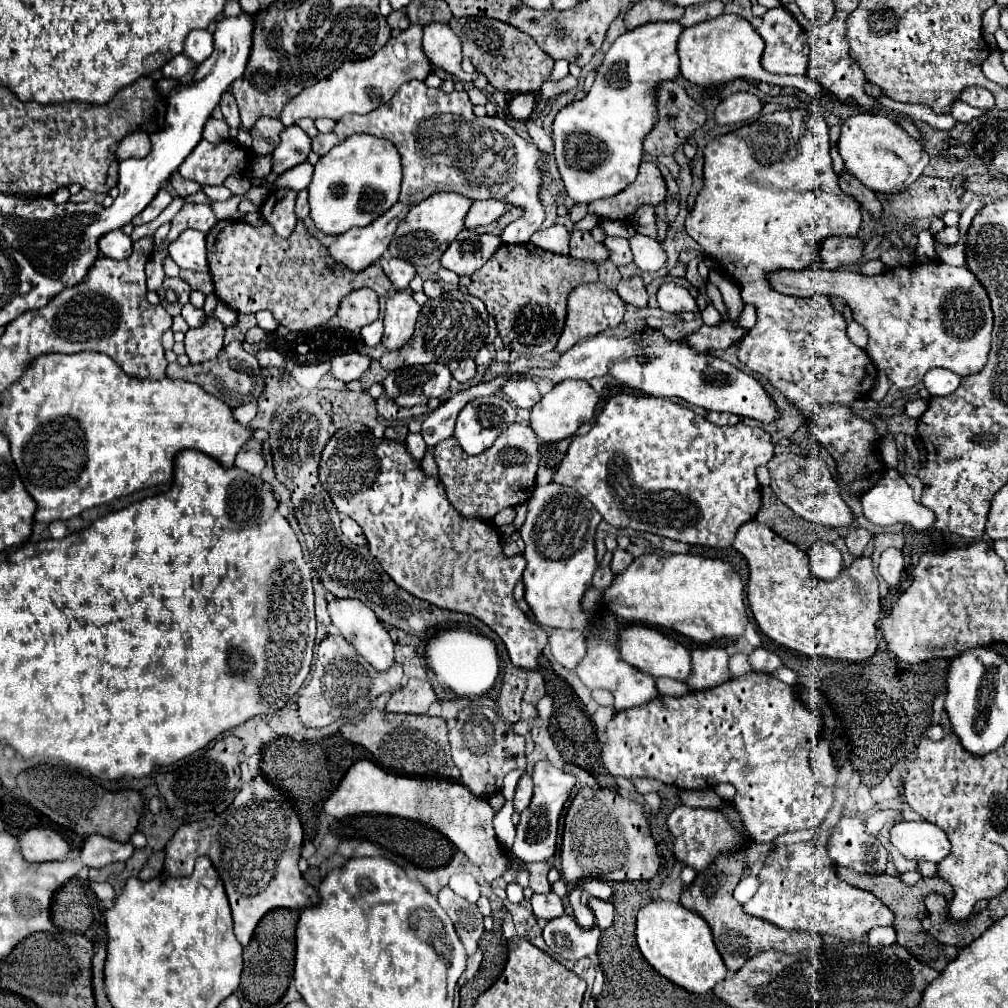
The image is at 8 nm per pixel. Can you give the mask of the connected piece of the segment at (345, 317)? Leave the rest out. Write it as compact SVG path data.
M357 289L343 297L339 311L339 325L347 331L361 329L379 317L379 297L371 289Z

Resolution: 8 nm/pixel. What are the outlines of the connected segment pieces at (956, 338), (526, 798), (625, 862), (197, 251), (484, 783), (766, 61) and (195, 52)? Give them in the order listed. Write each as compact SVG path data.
M929 261L929 263L915 263L915 265L907 265L907 267L895 267L895 269L887 269L885 273L881 275L863 275L859 271L827 271L827 269L805 269L805 271L777 271L777 273L771 273L769 277L773 289L777 289L779 293L785 293L785 295L795 295L795 297L813 297L817 293L823 293L823 295L837 295L837 297L843 297L847 301L847 305L851 307L853 311L853 319L867 329L869 333L869 345L867 345L867 355L871 357L871 361L875 363L875 367L879 371L885 371L887 377L901 389L907 389L907 387L913 387L913 385L919 385L923 381L923 375L933 369L933 367L943 367L943 369L949 369L961 377L965 375L973 375L973 373L979 373L985 363L987 363L987 355L989 355L989 345L991 345L991 331L993 331L993 311L991 311L991 301L989 301L989 295L985 293L985 287L977 281L977 277L973 277L973 273L969 273L967 267L951 267L951 265L945 265L941 261Z
M523 775L517 783L515 791L515 813L523 813L529 807L529 801L533 799L533 779L531 775Z
M583 787L577 791L565 815L561 843L561 879L565 883L577 887L577 881L585 877L601 881L649 881L657 875L659 865L657 845L641 803L607 787Z
M185 229L175 241L169 243L169 257L181 267L191 271L207 271L205 253L205 233L195 229Z
M491 707L463 709L457 715L457 725L449 731L451 757L461 771L461 783L471 789L477 797L491 797L501 791L503 777L519 767L525 769L525 741L519 737L509 723L505 723Z
M783 7L769 9L763 15L757 33L765 41L765 51L763 51L763 57L761 57L761 65L763 65L765 71L777 73L777 75L801 75L801 73L807 73L807 61L809 61L807 33L805 33L805 29L801 29L801 25L795 21L795 17L787 9L783 9Z
M193 29L185 39L185 51L195 63L203 63L213 53L213 35L205 29Z

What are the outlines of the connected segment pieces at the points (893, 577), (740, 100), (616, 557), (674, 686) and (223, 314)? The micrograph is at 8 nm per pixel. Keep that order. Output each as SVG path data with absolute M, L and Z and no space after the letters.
M887 549L881 553L877 571L889 585L895 585L901 577L901 567L903 567L901 559L903 559L903 553L899 549Z
M733 93L715 107L715 121L719 125L735 125L747 121L761 109L761 101L751 93Z
M617 549L613 553L613 559L610 562L610 568L613 573L621 573L623 567L628 567L633 561L633 555L629 551L623 551L623 549Z
M667 677L657 679L657 689L659 689L659 695L671 695L671 697L683 697L683 695L689 695L689 691L691 691L691 687L687 687L687 683L667 679Z
M221 301L218 302L218 305L214 311L215 317L217 317L225 327L231 326L237 319L237 312L233 311L230 307L227 307Z

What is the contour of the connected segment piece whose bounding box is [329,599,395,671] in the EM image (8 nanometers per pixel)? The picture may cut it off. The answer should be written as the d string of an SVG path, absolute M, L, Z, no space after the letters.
M335 599L335 601L329 603L329 615L331 615L333 625L339 629L339 633L353 645L353 649L357 649L357 653L361 657L365 657L365 661L369 661L369 665L373 665L373 669L387 671L395 663L395 643L393 643L393 639L387 635L387 631L381 627L375 613L363 601Z

